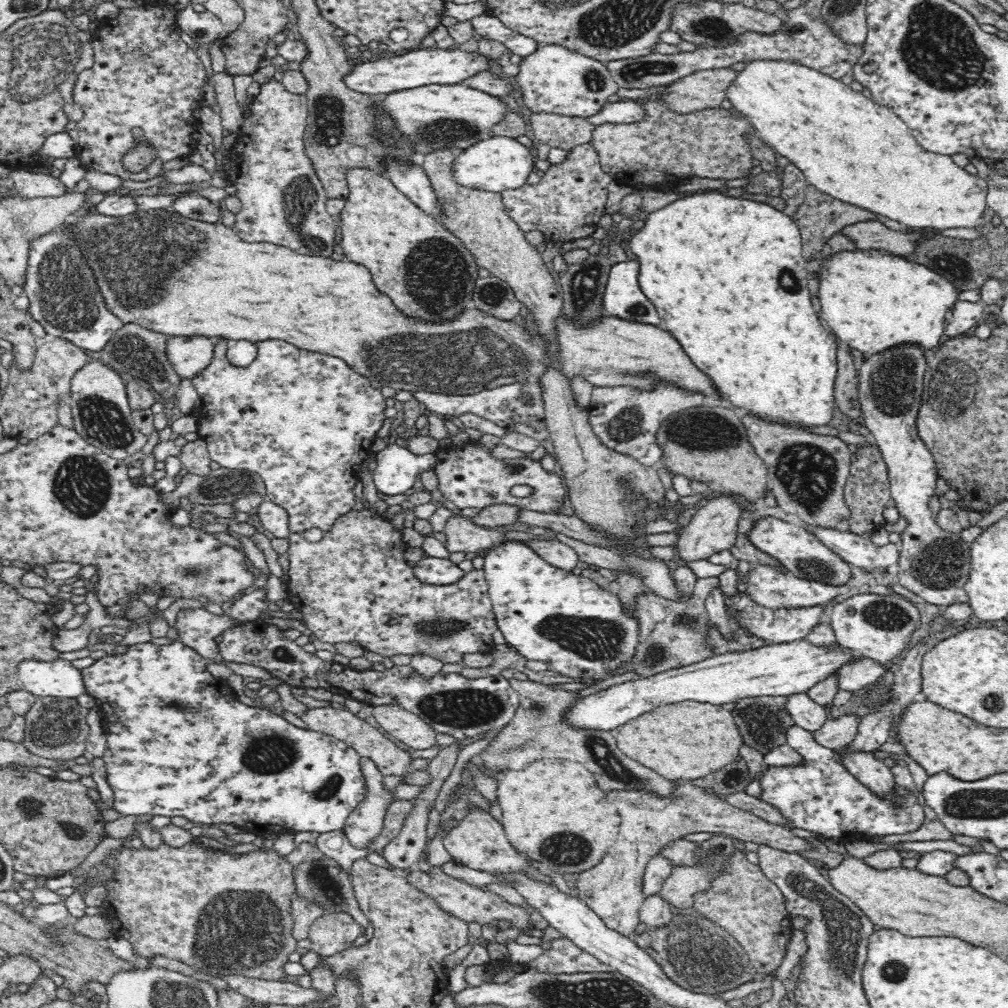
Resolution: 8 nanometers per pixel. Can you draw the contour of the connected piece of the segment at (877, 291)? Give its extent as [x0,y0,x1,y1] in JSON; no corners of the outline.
[818,250,964,354]

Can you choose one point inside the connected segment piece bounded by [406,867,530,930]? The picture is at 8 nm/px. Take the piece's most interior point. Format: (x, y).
(470, 903)

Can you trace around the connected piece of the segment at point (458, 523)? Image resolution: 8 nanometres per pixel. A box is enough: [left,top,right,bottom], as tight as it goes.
[444,515,506,570]

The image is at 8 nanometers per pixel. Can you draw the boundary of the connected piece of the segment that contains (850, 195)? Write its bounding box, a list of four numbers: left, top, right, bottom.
[726,58,990,232]

